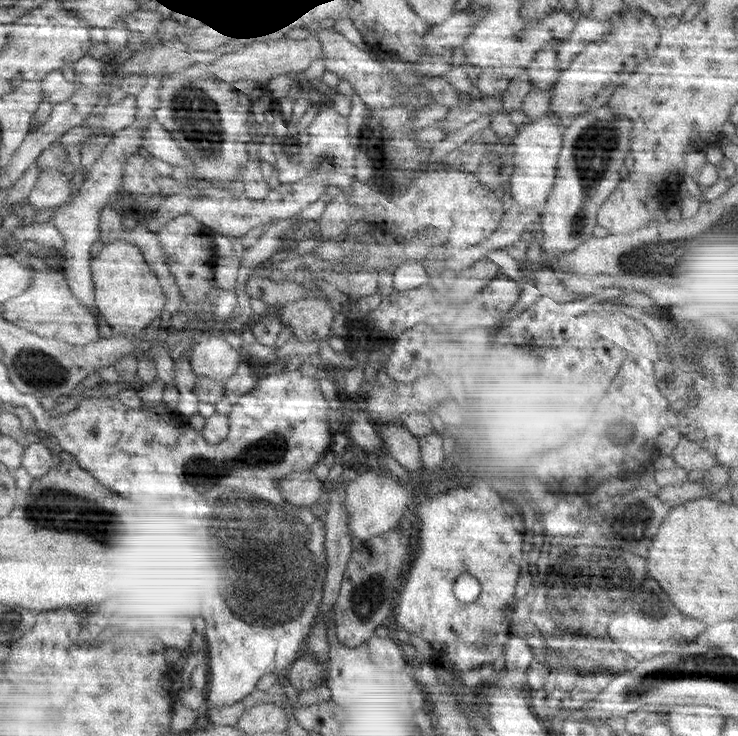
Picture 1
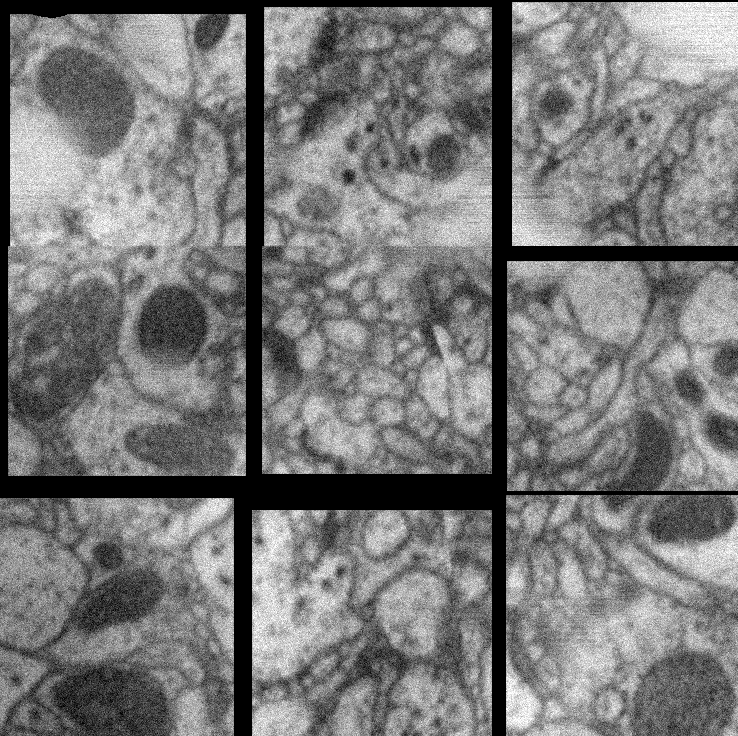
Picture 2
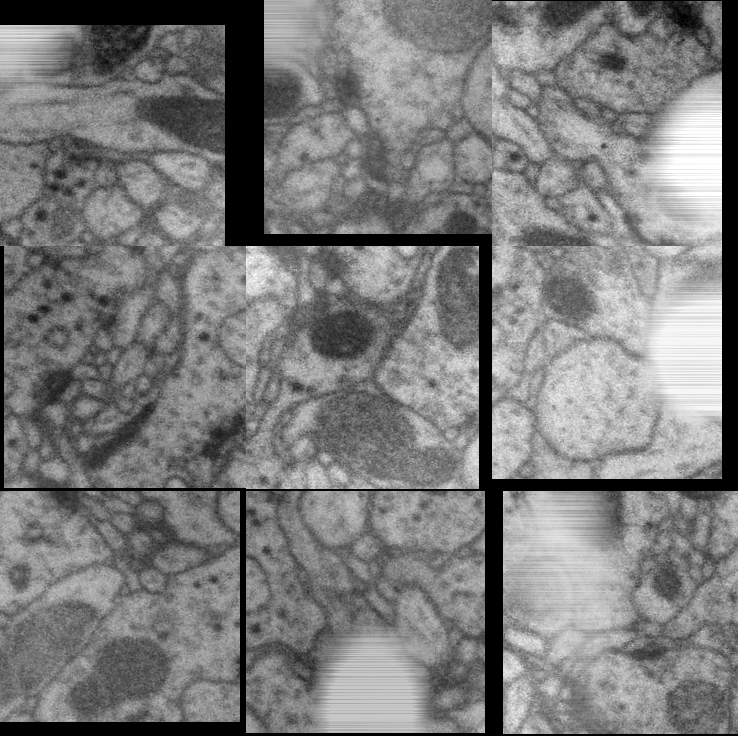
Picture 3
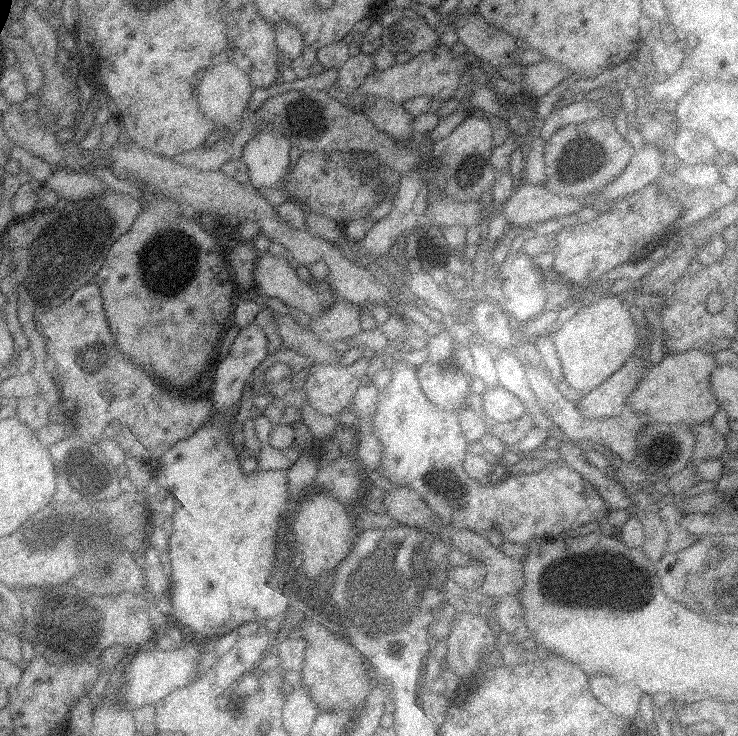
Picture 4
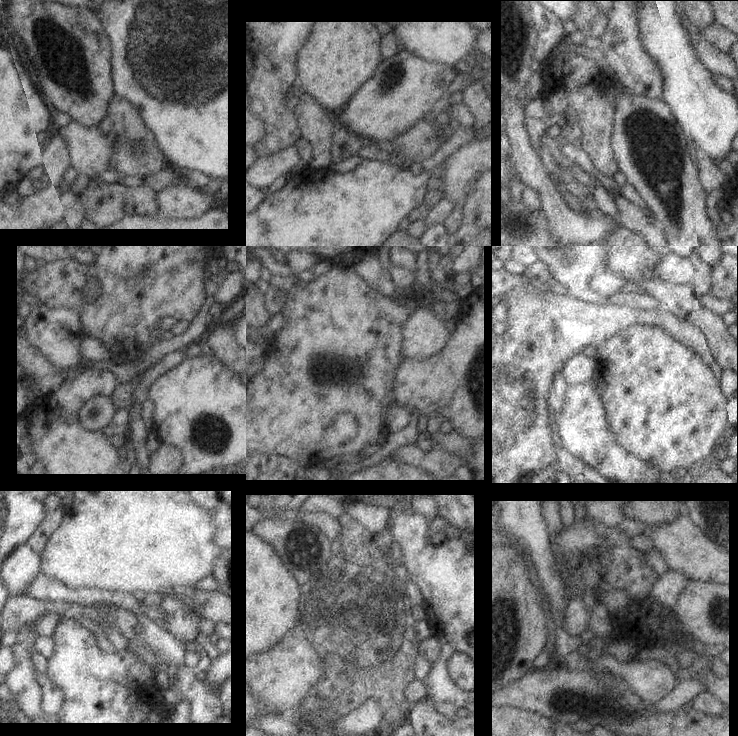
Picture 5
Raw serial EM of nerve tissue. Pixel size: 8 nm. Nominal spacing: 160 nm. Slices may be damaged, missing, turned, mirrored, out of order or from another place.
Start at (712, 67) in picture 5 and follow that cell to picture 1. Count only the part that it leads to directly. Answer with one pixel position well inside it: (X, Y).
(586, 30)

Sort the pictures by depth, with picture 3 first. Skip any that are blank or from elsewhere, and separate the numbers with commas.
3, 2, 4, 1, 5

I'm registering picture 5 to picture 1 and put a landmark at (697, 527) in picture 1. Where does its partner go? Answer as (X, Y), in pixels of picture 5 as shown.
(254, 556)

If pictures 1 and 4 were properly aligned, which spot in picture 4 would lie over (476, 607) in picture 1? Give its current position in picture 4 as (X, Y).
(195, 588)

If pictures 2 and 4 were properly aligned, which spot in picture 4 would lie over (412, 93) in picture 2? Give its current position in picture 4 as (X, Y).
(455, 108)

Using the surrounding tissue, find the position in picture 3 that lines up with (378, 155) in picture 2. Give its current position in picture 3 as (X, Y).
(638, 658)

